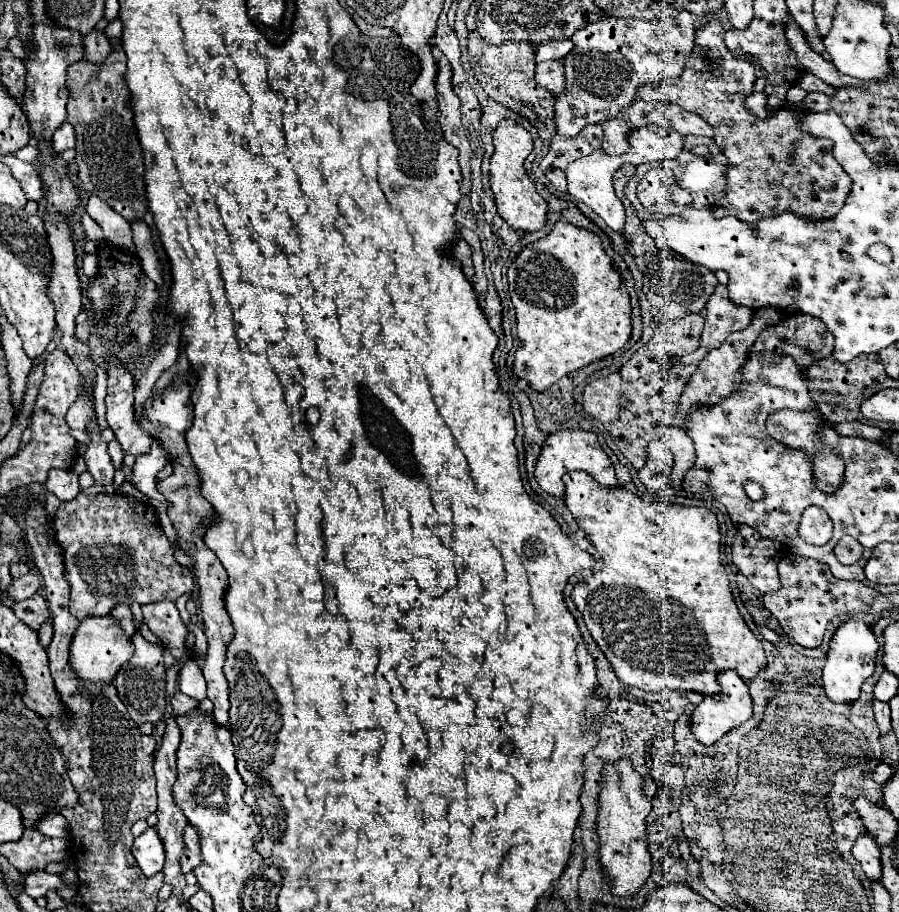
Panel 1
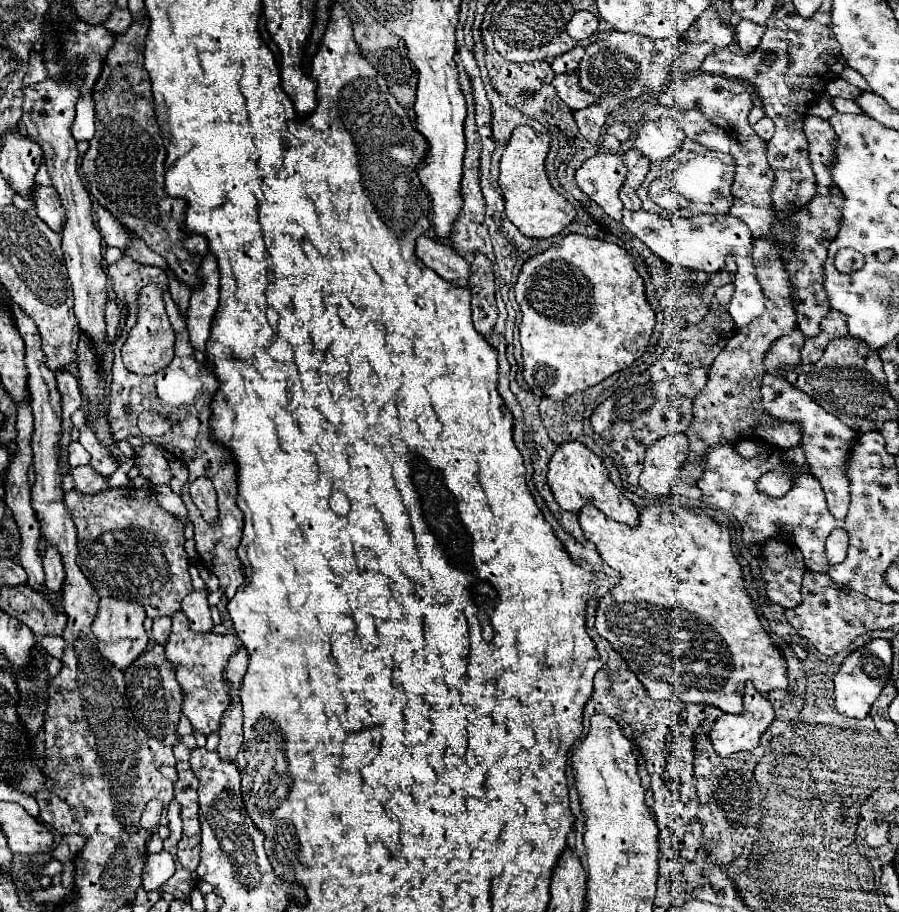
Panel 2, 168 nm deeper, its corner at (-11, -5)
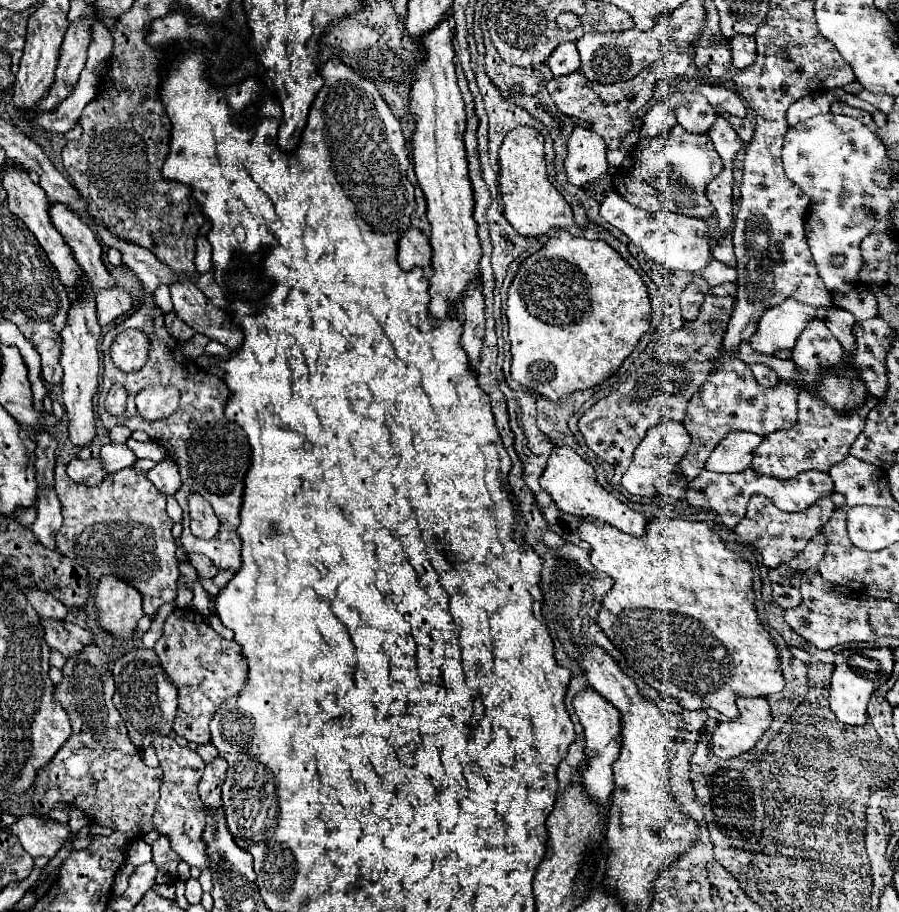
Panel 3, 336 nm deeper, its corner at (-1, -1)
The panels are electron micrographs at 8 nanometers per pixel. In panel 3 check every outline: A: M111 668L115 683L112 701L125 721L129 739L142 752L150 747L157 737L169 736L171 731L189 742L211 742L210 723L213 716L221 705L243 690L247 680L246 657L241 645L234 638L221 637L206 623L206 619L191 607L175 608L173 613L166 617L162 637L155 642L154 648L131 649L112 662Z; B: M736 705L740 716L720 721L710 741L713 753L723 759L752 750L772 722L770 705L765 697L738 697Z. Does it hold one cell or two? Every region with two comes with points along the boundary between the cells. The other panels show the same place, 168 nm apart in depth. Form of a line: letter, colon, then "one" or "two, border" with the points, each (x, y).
A: two, border (154, 647), (161, 667), (176, 687), (177, 705), (172, 723), (173, 730)
B: one

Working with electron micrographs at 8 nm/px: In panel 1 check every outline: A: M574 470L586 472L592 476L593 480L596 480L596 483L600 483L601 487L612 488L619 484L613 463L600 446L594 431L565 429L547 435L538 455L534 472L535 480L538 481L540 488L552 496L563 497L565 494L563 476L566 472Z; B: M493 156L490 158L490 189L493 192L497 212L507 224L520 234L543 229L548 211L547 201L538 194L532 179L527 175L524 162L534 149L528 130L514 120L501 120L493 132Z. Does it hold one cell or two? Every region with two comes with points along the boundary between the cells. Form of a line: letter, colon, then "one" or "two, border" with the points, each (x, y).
A: one
B: one

